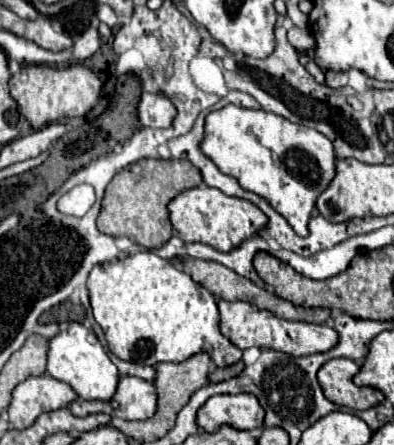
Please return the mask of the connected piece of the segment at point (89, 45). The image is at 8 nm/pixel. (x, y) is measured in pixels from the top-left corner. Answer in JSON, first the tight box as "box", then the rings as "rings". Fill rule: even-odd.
{"box":[73,28,99,60],"rings":[[[89,28],[89,30],[85,30],[81,36],[79,36],[79,40],[75,42],[75,46],[73,46],[73,56],[75,56],[75,60],[87,60],[87,58],[91,58],[95,52],[99,50],[99,34],[97,34],[97,28]]]}

